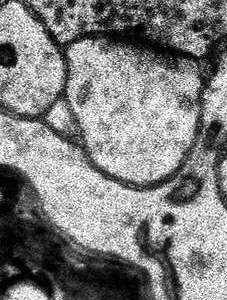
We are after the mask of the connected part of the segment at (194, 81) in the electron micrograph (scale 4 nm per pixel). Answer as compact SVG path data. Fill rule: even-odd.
M112 36L78 40L67 46L66 57L68 59L68 79L66 80L63 101L70 104L70 112L74 112L74 117L78 119L79 141L82 143L82 149L88 155L92 165L98 167L106 176L131 186L156 186L183 171L184 164L188 161L192 151L196 149L196 140L200 136L200 97L204 91L206 74L205 71L202 72L196 67L199 65L195 61L173 56L171 53L161 52L159 49L149 48L144 44L117 40Z

